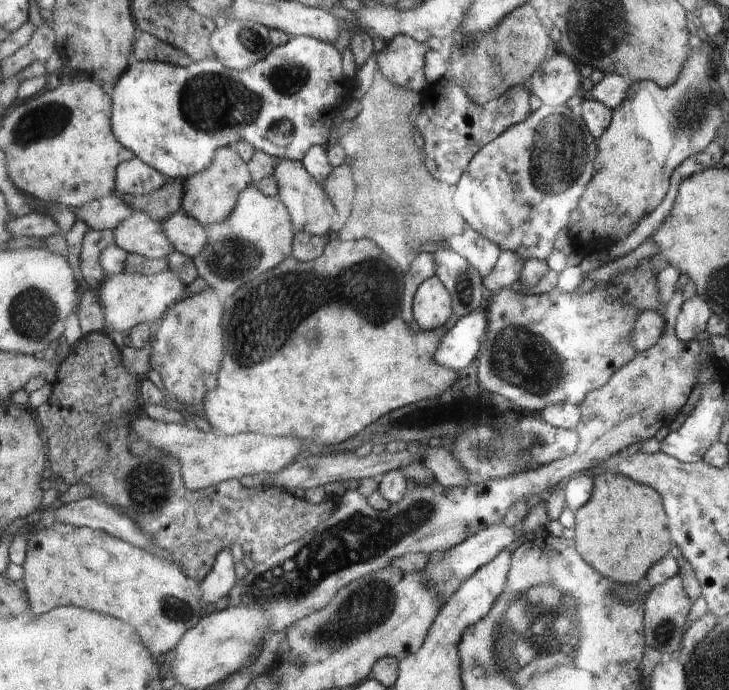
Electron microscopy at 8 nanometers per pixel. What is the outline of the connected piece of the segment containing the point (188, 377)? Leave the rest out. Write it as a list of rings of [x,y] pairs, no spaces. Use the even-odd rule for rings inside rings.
[[[212,288],[183,298],[170,306],[162,324],[152,336],[151,368],[161,374],[166,394],[180,406],[202,404],[208,392],[218,386],[216,374],[224,356],[220,326],[223,304]]]

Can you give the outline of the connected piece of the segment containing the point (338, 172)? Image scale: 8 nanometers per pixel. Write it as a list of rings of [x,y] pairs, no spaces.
[[[346,164],[333,167],[332,172],[322,184],[329,199],[337,209],[337,218],[331,228],[339,230],[338,224],[349,220],[350,210],[352,210],[352,198],[354,198],[354,180],[352,180],[352,170]]]

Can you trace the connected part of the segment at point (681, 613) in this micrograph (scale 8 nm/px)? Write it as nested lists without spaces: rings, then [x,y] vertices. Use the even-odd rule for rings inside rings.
[[[676,573],[664,584],[652,588],[646,600],[642,603],[645,609],[643,623],[645,624],[646,644],[652,646],[664,656],[676,655],[676,650],[680,648],[680,640],[683,640],[682,636],[685,636],[684,632],[687,631],[686,616],[692,608],[692,602],[688,598],[688,594],[684,592],[680,575]]]

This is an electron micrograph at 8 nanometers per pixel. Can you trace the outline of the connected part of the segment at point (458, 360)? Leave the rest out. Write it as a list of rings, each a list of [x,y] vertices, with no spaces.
[[[484,311],[470,312],[447,329],[438,347],[438,364],[444,364],[453,371],[466,368],[479,355],[482,338],[487,329]]]

